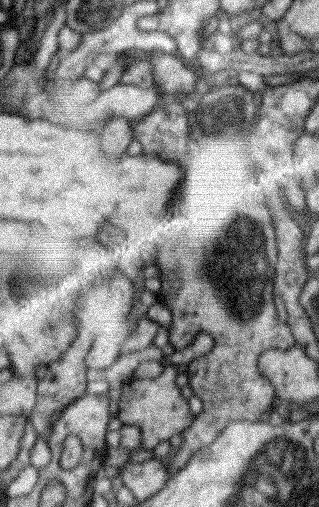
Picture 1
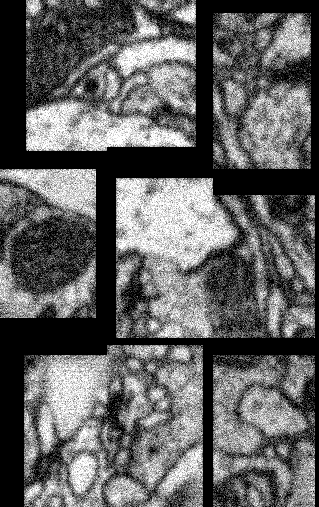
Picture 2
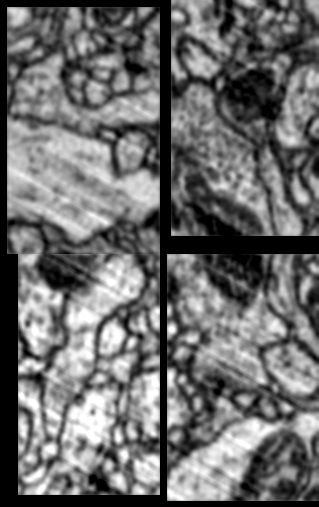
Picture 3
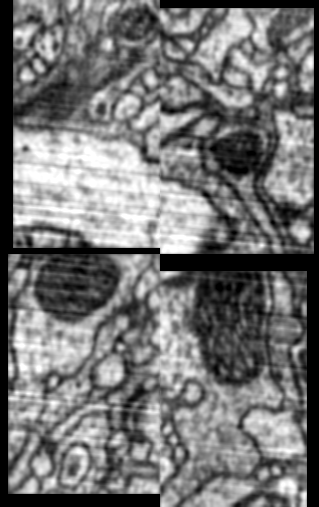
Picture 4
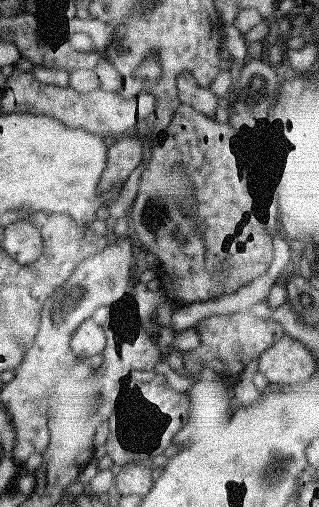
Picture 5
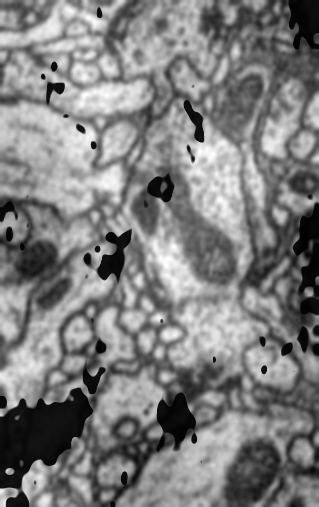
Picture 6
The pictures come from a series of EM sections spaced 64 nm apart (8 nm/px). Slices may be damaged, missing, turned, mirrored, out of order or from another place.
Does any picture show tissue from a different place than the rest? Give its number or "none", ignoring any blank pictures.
none

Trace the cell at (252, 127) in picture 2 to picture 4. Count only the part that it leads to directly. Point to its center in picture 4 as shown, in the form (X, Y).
(303, 144)

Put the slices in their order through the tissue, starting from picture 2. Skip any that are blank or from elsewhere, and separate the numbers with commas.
2, 4, 1, 3, 6, 5

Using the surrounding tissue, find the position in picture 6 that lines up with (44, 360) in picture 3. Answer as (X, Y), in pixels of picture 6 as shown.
(11, 360)

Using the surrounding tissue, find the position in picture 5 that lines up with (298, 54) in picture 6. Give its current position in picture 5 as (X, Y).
(302, 57)

